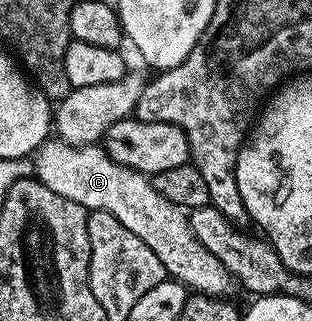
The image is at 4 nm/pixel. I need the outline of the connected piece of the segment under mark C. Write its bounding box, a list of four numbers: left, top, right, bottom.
[33,139,233,298]

